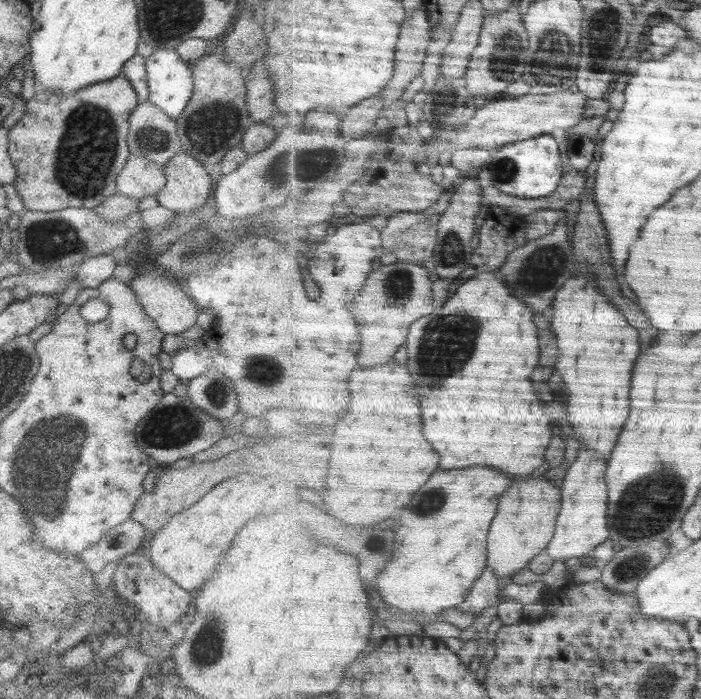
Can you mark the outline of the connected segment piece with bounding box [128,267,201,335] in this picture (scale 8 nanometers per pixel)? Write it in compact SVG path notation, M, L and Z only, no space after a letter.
M155 267L154 270L146 270L144 274L138 270L138 276L131 280L128 286L138 299L138 304L142 304L144 314L152 322L156 322L165 335L180 334L196 324L196 317L201 310L200 306L196 306L189 294L179 284L174 284L167 273L159 267Z

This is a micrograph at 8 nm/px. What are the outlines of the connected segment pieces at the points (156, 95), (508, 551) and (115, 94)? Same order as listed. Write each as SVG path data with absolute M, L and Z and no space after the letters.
M155 49L145 58L148 100L176 120L193 93L191 64L182 61L175 49Z
M528 475L528 480L520 480L500 497L500 505L498 505L500 514L498 514L498 520L494 520L493 522L494 528L490 532L489 542L489 566L496 571L498 576L509 581L515 573L528 569L530 562L534 558L546 552L548 545L550 545L552 539L554 539L554 535L556 535L563 501L563 487L554 484L550 478L546 478L546 475L541 475L540 478Z
M122 74L90 84L70 96L54 96L38 90L25 104L22 118L8 130L8 153L16 170L14 189L28 210L56 212L66 208L92 209L116 191L116 176L130 157L126 142L129 120L138 104L130 81Z

